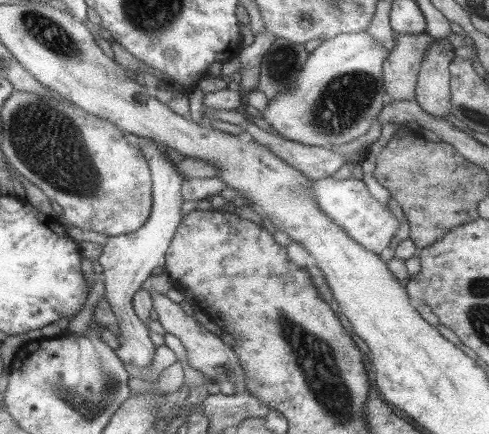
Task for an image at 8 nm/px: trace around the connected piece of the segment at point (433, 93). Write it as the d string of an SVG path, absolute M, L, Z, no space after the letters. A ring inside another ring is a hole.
M447 38L435 40L430 54L423 59L418 74L415 100L430 115L446 120L451 115L451 73L449 65L455 56Z

